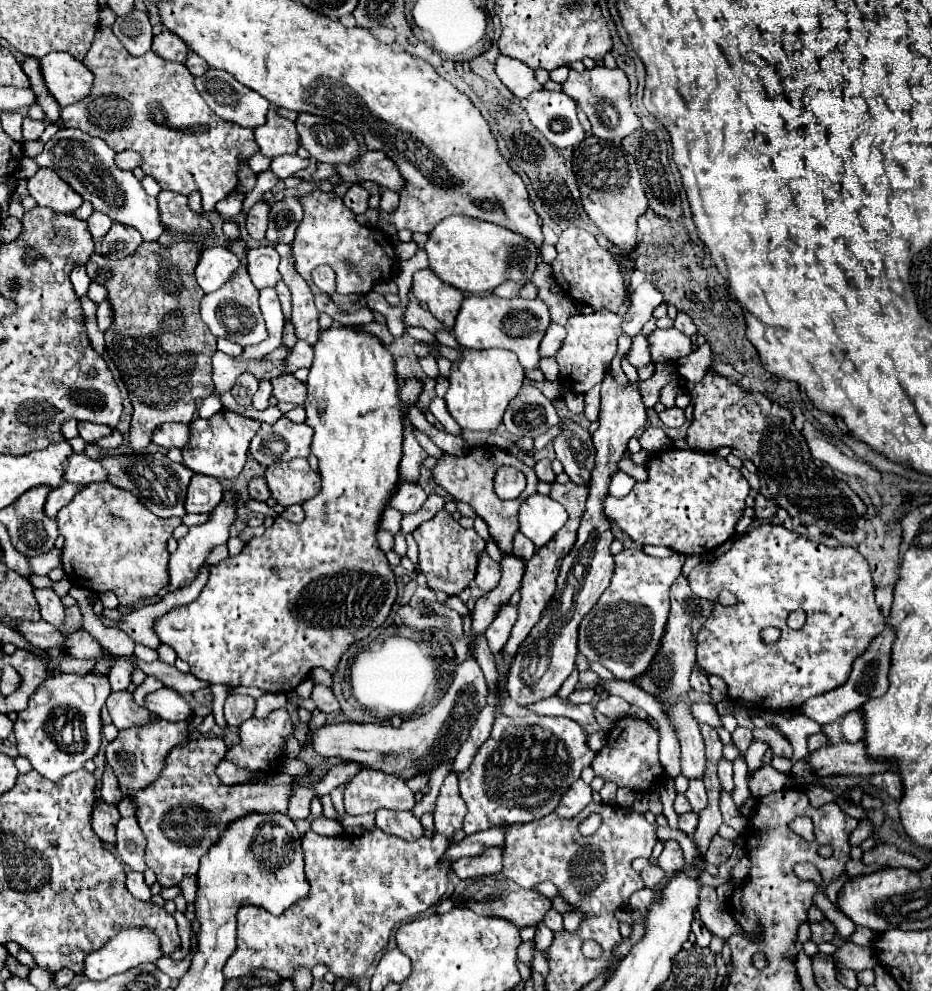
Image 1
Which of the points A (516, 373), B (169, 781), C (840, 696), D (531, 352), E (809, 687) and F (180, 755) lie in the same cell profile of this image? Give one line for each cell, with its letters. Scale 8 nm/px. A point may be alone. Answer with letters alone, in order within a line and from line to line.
A
B F
C
D
E

